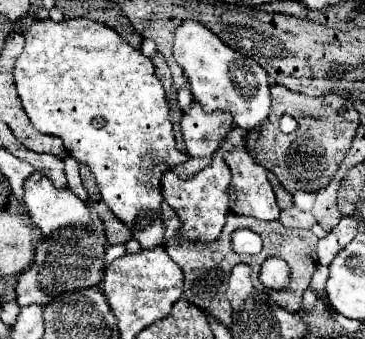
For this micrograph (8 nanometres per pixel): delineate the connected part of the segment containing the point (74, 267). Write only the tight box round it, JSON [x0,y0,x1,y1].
[17,157,109,307]

